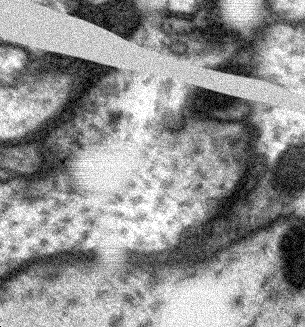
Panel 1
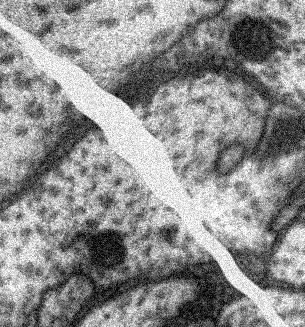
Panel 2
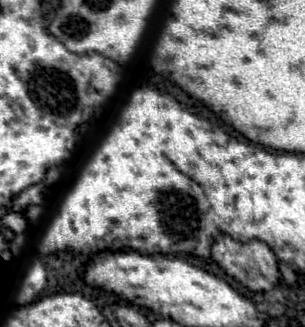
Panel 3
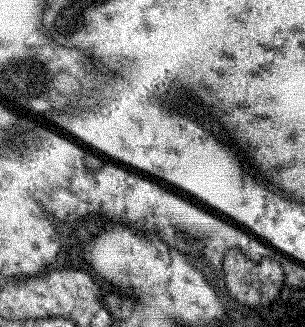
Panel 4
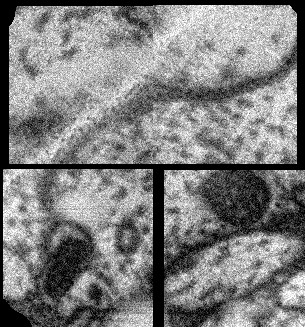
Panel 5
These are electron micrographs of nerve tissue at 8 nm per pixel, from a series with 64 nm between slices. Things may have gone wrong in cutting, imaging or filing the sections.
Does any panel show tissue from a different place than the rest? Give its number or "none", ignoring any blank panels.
none

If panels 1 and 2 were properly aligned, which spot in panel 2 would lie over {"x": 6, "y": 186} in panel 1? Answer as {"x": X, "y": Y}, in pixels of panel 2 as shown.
{"x": 46, "y": 284}

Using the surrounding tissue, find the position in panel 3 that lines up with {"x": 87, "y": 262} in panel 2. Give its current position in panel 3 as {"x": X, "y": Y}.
{"x": 206, "y": 222}

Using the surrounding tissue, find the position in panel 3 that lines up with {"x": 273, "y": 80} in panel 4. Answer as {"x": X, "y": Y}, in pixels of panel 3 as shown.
{"x": 230, "y": 39}

